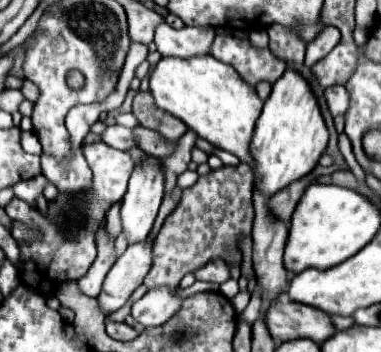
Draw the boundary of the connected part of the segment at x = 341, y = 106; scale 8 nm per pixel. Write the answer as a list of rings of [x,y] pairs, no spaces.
[[[334,85],[334,87],[328,87],[326,89],[326,101],[328,101],[328,107],[330,107],[330,113],[336,117],[340,113],[344,113],[350,105],[350,97],[348,97],[348,91],[344,85]]]

